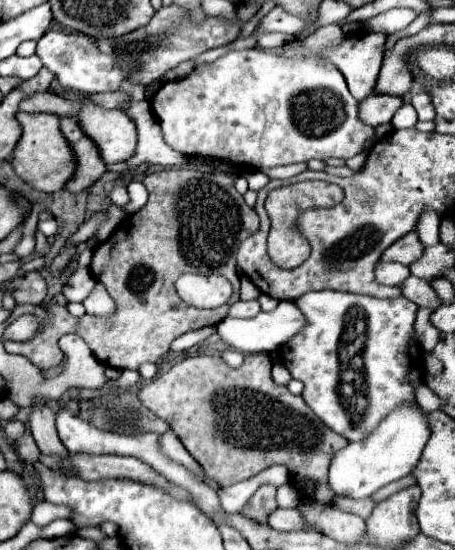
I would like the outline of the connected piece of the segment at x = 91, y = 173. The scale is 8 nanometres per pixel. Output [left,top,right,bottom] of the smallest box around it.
[60,117,106,193]

